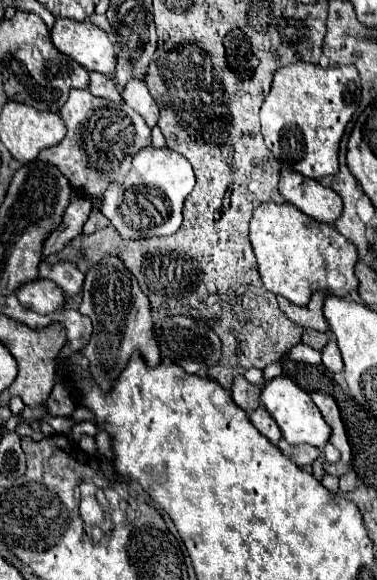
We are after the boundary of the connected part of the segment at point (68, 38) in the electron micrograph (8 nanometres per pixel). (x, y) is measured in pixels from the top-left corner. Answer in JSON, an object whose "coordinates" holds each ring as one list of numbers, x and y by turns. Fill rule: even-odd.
{"coordinates":[[57,19,51,29,51,41,63,55,75,59,85,69,113,77,115,47,107,33,91,21]]}

